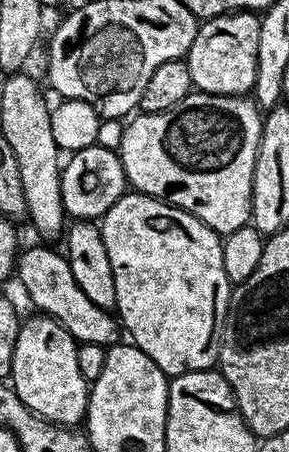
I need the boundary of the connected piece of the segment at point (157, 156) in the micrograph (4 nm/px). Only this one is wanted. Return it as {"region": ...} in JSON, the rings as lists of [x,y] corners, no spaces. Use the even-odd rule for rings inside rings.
{"region":[[[196,90],[183,98],[179,106],[171,106],[171,110],[134,115],[125,124],[119,149],[128,187],[190,212],[218,234],[239,230],[250,223],[253,214],[253,175],[262,119],[263,112],[252,99],[216,96]]]}

